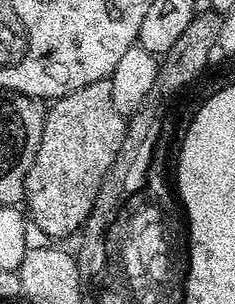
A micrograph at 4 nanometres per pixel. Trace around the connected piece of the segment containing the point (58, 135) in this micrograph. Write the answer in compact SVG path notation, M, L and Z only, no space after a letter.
M110 79L89 82L89 86L81 86L81 90L73 90L67 96L54 101L46 109L41 146L37 146L37 158L33 158L33 166L29 166L23 183L30 223L37 225L48 238L71 236L78 228L82 229L87 223L88 214L93 210L93 202L100 199L103 175L116 167L120 159L121 142L125 142L125 130L128 126L128 121L117 110L117 106L113 106Z

